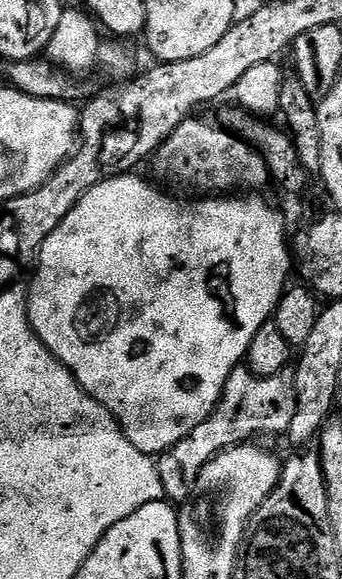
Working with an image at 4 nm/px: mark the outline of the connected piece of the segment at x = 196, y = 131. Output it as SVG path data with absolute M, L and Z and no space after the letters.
M190 116L183 124L179 124L179 128L175 128L173 135L153 155L151 165L153 165L154 176L152 177L158 183L166 182L166 184L161 184L166 187L178 186L181 190L198 190L196 193L201 196L229 196L234 192L261 192L265 185L270 185L267 164L257 155L257 151L252 146L245 143L242 138L229 133L216 121L208 122L205 118L197 117Z

